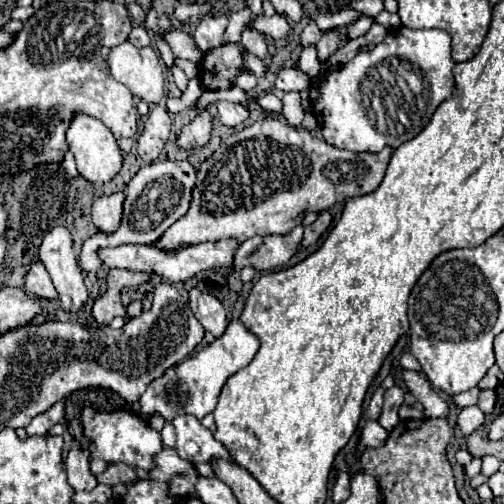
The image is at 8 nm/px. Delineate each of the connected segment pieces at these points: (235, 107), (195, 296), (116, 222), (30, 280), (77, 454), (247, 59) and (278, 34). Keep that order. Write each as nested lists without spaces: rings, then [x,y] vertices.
[[[218,100],[214,102],[216,110],[218,110],[218,118],[222,124],[226,126],[238,126],[242,124],[246,118],[248,118],[248,110],[240,104],[232,104],[232,102],[226,102],[226,100]]]
[[[190,288],[188,296],[188,304],[198,322],[204,326],[204,330],[212,332],[218,338],[228,324],[226,310],[218,296],[212,292],[212,288]]]
[[[116,192],[110,196],[102,196],[94,202],[92,206],[92,222],[100,232],[116,232],[122,220],[122,204],[124,204],[124,194]]]
[[[34,264],[30,268],[30,272],[26,274],[26,290],[34,298],[38,298],[42,302],[52,302],[58,296],[56,288],[54,288],[54,284],[52,284],[46,268],[44,268],[44,264]]]
[[[70,450],[66,458],[66,472],[68,472],[68,484],[74,490],[86,490],[90,492],[98,482],[96,476],[90,472],[90,450]]]
[[[242,52],[242,62],[244,62],[244,68],[246,70],[250,70],[256,78],[260,78],[260,76],[264,76],[264,70],[266,70],[266,66],[264,66],[264,62],[258,58],[258,56],[254,56],[254,54],[250,54],[250,52]]]
[[[274,14],[274,16],[258,16],[254,22],[254,28],[264,34],[264,36],[272,36],[274,40],[286,40],[290,34],[290,24],[286,20],[286,16],[282,14]]]

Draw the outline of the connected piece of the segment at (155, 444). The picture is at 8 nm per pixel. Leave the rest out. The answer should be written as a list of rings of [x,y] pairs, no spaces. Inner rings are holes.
[[[84,408],[80,416],[84,424],[84,434],[92,442],[92,458],[104,458],[108,464],[126,462],[138,468],[154,468],[154,454],[162,450],[162,440],[156,430],[152,430],[140,416],[116,410],[116,412],[96,412],[92,408]]]

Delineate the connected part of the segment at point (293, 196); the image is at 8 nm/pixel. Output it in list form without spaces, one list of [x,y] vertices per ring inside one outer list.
[[[264,118],[240,132],[234,132],[226,142],[220,144],[220,148],[214,154],[198,170],[190,210],[162,234],[162,238],[156,242],[158,248],[170,250],[176,246],[224,238],[236,238],[238,242],[244,242],[256,234],[286,234],[302,222],[302,216],[312,206],[316,206],[316,212],[320,212],[334,206],[336,202],[344,202],[346,198],[374,192],[384,178],[386,166],[392,156],[392,148],[384,148],[382,152],[374,154],[356,154],[334,148],[324,140],[312,136],[308,130],[292,128],[276,118]]]

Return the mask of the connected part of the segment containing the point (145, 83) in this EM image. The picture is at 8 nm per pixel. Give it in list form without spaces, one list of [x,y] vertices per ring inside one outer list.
[[[130,42],[118,44],[110,50],[108,66],[112,76],[130,88],[134,96],[146,104],[158,104],[164,96],[164,74],[156,52],[146,48],[136,48]]]

